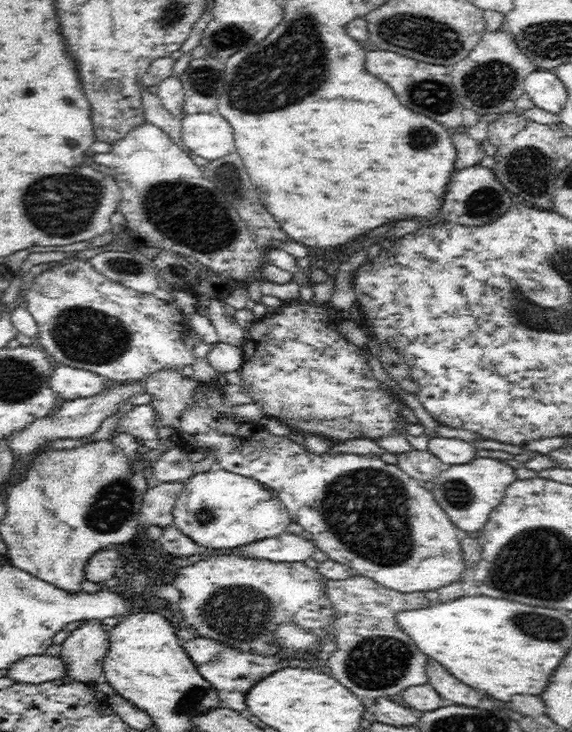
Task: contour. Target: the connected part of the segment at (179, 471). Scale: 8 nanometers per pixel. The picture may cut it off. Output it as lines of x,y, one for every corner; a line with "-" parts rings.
176,445
166,450
154,462
153,475
162,482
186,482
195,472
194,464
188,459
189,452

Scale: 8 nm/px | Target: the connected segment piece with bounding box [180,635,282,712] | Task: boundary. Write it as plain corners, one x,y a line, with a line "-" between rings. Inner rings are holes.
201,635
187,641
180,640
180,642
186,648
188,656
192,658
194,666
198,668
198,672
219,692
219,706
222,708
228,707
232,710
238,710
238,712
244,710
246,708
246,694
256,684
256,680
262,680
262,678
270,676
268,672
276,672
282,668
278,654
262,656
262,654
235,650
235,648
228,648
223,642

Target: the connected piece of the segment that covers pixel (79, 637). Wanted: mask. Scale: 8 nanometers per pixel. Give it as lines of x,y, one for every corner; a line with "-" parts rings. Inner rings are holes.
102,619
84,621
61,644
59,657
64,661
67,676
76,682
94,684
104,677
103,662
110,648
110,639
109,628
102,622

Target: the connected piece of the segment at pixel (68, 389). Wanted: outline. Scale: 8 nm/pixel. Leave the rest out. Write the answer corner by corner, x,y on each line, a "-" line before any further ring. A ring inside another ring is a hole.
57,364
52,372
50,387
60,400
68,401
101,393
107,388
107,380
82,368

